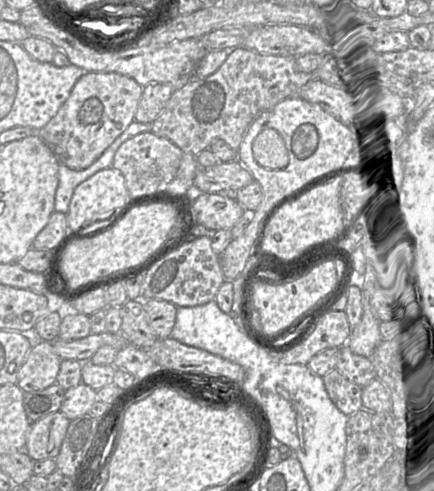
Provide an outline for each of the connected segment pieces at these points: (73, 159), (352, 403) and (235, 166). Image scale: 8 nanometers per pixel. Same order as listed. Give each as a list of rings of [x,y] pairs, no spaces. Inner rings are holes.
[[[86,72],[74,85],[67,100],[38,135],[50,146],[59,163],[73,170],[83,170],[134,121],[143,87],[119,73]]]
[[[338,368],[326,373],[323,379],[329,396],[343,413],[352,415],[363,408],[363,387],[349,380]]]
[[[235,160],[199,168],[194,178],[194,186],[204,193],[219,193],[227,188],[242,189],[252,181],[254,179],[251,173],[239,160]]]

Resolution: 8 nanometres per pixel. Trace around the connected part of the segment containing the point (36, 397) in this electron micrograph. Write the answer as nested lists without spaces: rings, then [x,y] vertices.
[[[56,383],[43,390],[24,392],[23,406],[29,421],[33,423],[60,411],[64,394],[65,389]]]

